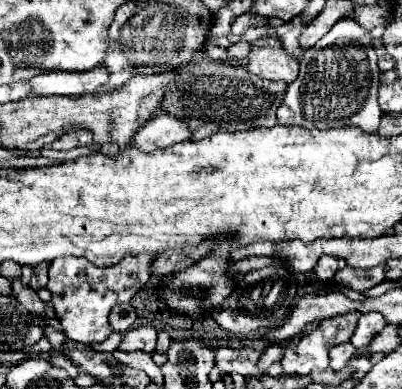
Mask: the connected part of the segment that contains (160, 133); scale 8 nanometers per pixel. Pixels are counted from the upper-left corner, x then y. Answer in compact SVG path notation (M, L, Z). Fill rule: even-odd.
M163 113L151 119L151 123L147 123L147 127L139 131L139 135L135 135L131 145L143 147L143 151L155 151L155 147L171 147L171 143L187 141L191 137L193 131L185 123L185 119Z

